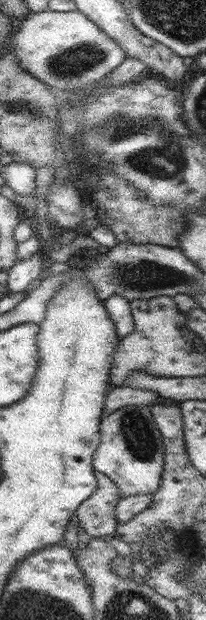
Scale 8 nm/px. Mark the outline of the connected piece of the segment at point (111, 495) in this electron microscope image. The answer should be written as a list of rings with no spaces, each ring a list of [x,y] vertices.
[[[97,472],[98,491],[79,508],[77,516],[81,527],[92,537],[115,535],[119,529],[118,505],[124,498],[118,486],[105,473]]]

